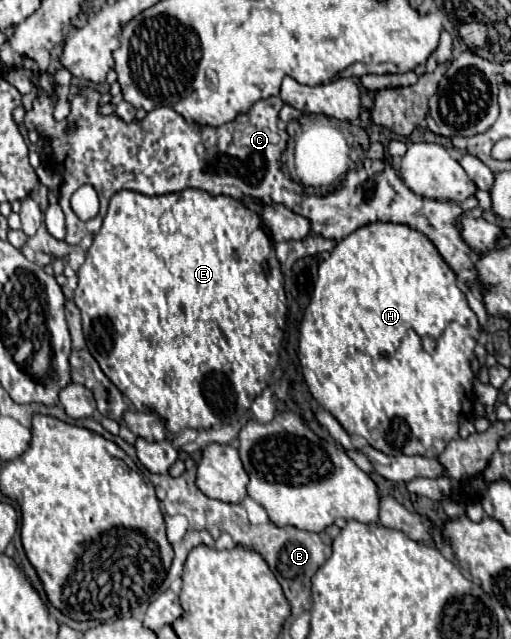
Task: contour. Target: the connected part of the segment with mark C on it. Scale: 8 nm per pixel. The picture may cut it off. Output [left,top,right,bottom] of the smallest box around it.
[25,73,477,283]

